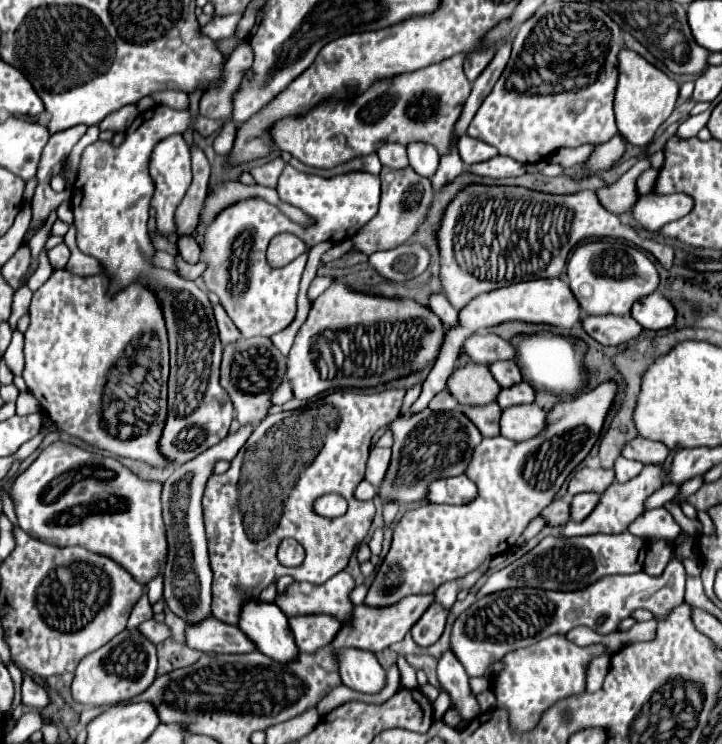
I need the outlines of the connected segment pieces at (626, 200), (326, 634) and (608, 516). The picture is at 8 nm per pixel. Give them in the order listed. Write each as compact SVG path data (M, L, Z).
M643 157L623 177L619 177L615 183L603 185L601 189L597 189L599 203L605 205L605 209L615 213L615 215L625 213L639 199L639 195L635 191L635 179L647 167L649 167L649 161L647 161L647 157Z
M295 617L289 623L303 653L317 653L321 647L329 645L341 629L335 617Z
M647 465L643 469L643 473L639 473L639 477L627 481L627 483L613 483L599 499L599 503L595 505L595 509L591 511L591 515L587 519L583 519L581 523L575 521L567 521L567 525L563 525L561 535L563 537L579 537L579 535L595 535L595 533L623 533L627 531L627 527L643 513L643 501L657 491L663 485L661 479L661 467L659 465Z

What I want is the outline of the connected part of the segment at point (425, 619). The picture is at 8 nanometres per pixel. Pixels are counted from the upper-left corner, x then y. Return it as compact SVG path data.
M431 605L423 615L421 619L411 627L411 635L413 635L413 641L419 645L419 647L429 647L433 645L435 641L439 641L443 629L445 629L445 621L447 621L447 611L441 607L441 605Z

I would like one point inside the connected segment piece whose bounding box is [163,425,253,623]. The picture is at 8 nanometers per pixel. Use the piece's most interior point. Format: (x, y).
(187, 574)

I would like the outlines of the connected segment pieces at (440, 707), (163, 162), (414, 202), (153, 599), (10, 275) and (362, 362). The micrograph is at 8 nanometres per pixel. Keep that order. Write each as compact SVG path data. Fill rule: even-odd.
M441 693L435 701L433 701L433 717L439 721L443 719L445 711L449 709L449 701L447 701L447 693Z
M171 135L163 141L159 141L153 149L151 161L149 161L149 173L155 183L155 193L151 199L151 205L155 207L155 219L157 219L157 229L161 235L177 235L177 225L175 225L175 211L179 207L179 201L185 197L185 191L191 185L191 157L189 157L189 147L183 139L183 135Z
M383 167L381 169L381 205L379 205L379 213L373 217L373 221L369 221L353 237L355 249L371 255L375 251L395 249L395 247L403 245L415 233L419 223L423 221L431 199L433 199L433 187L431 187L431 181L427 177L421 177L411 167L405 167L405 169Z
M155 577L155 581L151 581L151 585L147 585L147 595L149 595L149 603L155 605L159 599L163 599L163 577Z
M21 245L15 255L1 267L1 273L3 273L3 279L13 287L13 289L19 289L25 285L25 277L29 275L31 271L31 249L29 245Z
M335 281L319 299L313 301L309 317L295 337L287 359L287 379L293 381L293 393L297 399L313 399L335 387L363 389L385 385L411 373L421 373L429 363L433 363L445 343L445 333L447 329L443 321L429 307L419 305L413 299L373 295ZM335 329L347 333L351 355L345 357L343 377L323 379L319 367L313 367L311 345L313 337Z

